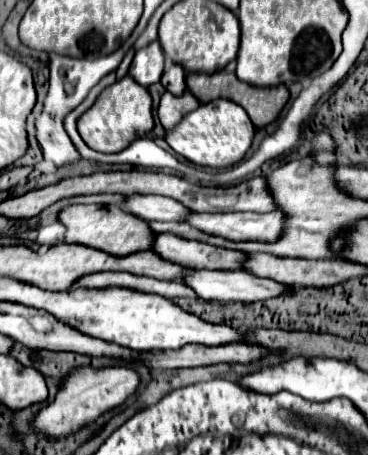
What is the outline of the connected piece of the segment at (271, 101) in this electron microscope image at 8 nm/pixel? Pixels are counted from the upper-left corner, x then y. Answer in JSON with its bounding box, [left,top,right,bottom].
[186,71,290,127]

